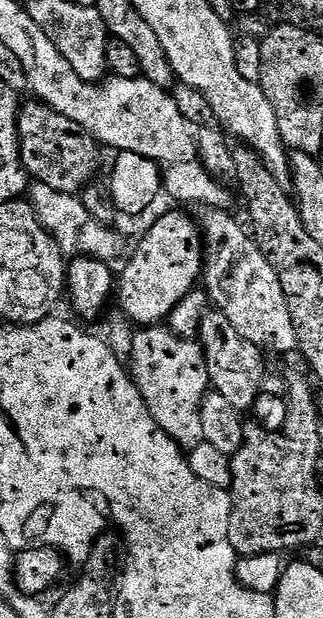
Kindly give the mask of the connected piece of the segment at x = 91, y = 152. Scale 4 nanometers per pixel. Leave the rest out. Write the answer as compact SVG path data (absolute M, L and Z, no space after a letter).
M42 101L32 102L27 105L22 104L17 115L21 166L32 180L45 185L53 192L72 196L80 194L79 191L90 181L91 174L97 169L95 162L99 159L98 144L88 134L78 130L77 125L73 121L67 119L59 112L55 112Z

